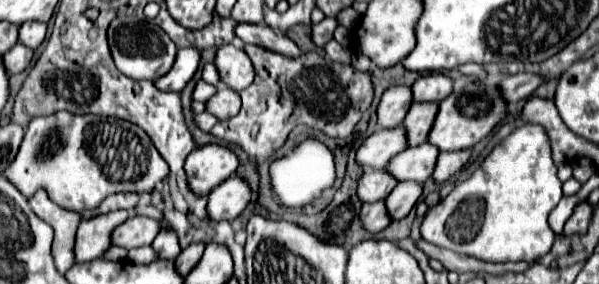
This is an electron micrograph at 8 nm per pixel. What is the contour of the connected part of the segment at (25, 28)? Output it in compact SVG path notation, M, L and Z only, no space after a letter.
M24 22L18 30L18 42L24 46L30 46L30 50L36 50L46 36L46 24L42 22Z

